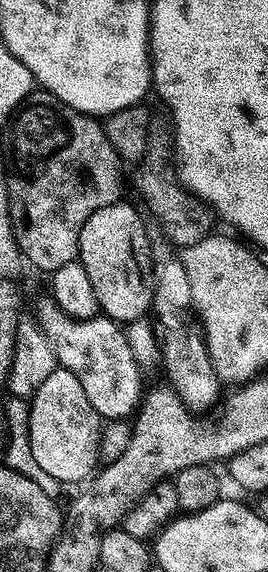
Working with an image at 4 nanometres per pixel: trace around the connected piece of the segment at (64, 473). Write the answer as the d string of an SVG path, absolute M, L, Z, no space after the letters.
M58 366L43 384L41 394L47 406L32 405L29 418L33 455L41 468L62 484L84 483L98 467L103 418L88 401L78 376L69 368Z

